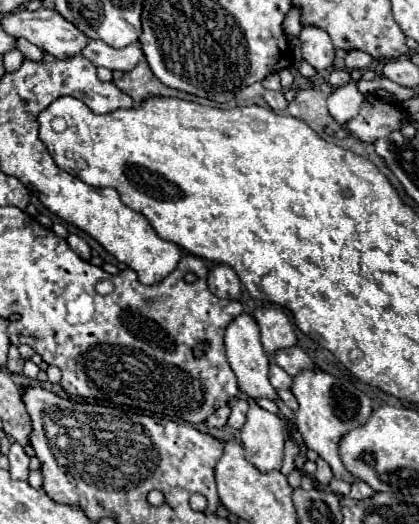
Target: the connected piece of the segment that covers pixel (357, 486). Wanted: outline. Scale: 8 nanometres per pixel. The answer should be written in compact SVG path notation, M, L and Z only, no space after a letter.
M356 480L354 484L352 484L352 490L350 490L350 498L356 498L356 500L362 500L362 498L370 498L370 496L374 496L376 492L366 484L366 482L360 482L360 480Z

